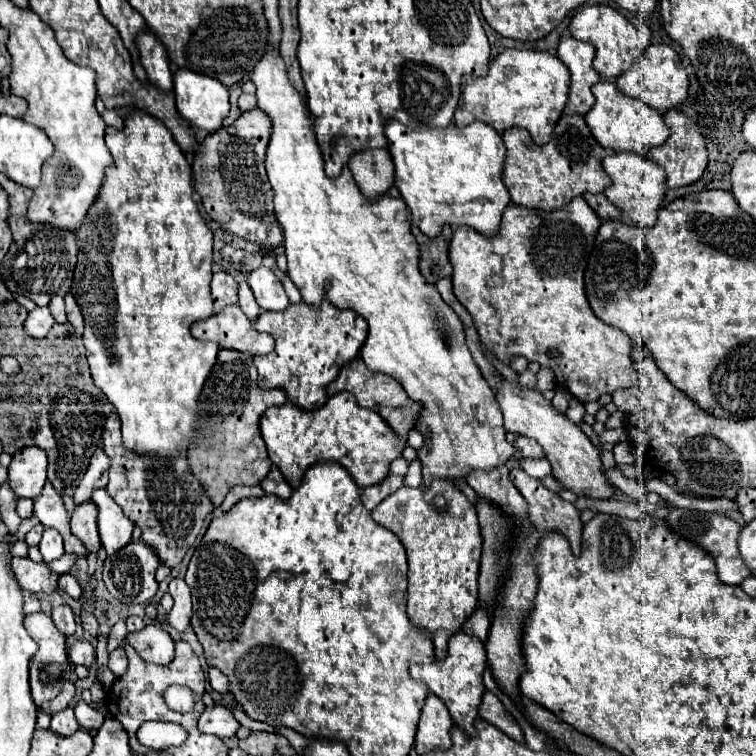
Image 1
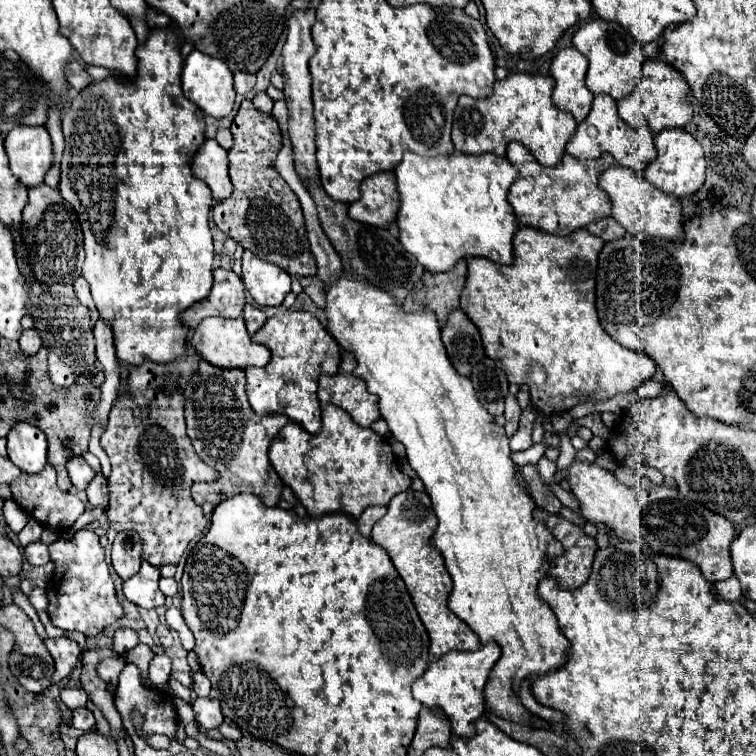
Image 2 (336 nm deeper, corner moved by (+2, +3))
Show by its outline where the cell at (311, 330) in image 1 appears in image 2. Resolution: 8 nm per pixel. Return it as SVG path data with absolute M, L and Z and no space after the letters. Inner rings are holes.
M288 309L270 317L252 337L256 343L272 351L272 359L264 367L246 367L246 393L256 415L282 413L308 433L318 433L322 403L316 397L320 373L336 373L340 367L340 347L320 321L308 311Z

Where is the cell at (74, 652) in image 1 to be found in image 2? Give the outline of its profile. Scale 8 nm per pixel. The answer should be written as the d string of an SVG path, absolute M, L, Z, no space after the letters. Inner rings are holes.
M106 657L106 659L102 659L98 665L96 665L96 673L98 673L98 677L102 679L102 681L106 681L108 685L116 685L116 681L118 681L118 675L120 675L120 671L124 669L124 661L122 659L118 659L118 657Z

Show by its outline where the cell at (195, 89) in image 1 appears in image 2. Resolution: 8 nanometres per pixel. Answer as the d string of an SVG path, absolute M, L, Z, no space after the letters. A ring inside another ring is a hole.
M192 51L186 61L184 61L184 69L182 69L182 89L186 99L192 99L206 115L222 119L226 115L230 115L232 107L234 107L234 87L232 87L232 71L228 69L228 65L224 65L224 61L208 57L200 51Z

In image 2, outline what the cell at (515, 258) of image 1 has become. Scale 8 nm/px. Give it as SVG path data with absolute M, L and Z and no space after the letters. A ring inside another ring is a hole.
M522 225L514 235L514 261L510 265L500 265L486 257L472 257L470 267L470 257L466 259L468 275L460 297L460 309L478 327L486 355L498 361L510 383L526 383L530 387L532 405L544 415L570 411L584 401L600 401L616 393L634 391L656 371L656 363L648 355L622 347L600 325L594 305L594 277L602 247L604 241L586 229L576 229L560 237Z

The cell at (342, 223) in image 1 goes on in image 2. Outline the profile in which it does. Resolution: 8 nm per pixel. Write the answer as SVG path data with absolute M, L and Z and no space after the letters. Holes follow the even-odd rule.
M344 271L324 287L326 299L326 329L338 341L342 351L350 351L358 365L354 373L362 377L368 391L380 401L382 419L388 423L392 437L406 447L410 467L422 479L426 493L432 499L432 509L438 517L438 527L432 535L432 545L442 553L446 569L452 577L452 593L448 597L450 609L468 623L478 635L480 643L498 643L502 657L494 665L486 683L486 705L498 715L510 721L528 721L536 727L550 727L544 721L532 717L522 709L516 689L528 675L544 675L558 669L566 661L568 641L558 629L558 621L552 609L540 601L538 581L548 573L550 559L562 553L562 545L552 537L543 522L534 521L534 499L518 481L518 467L510 459L508 437L502 425L496 425L494 417L480 405L472 381L462 377L448 359L444 343L440 339L440 323L428 309L408 313L404 307L384 289L368 283L354 273Z

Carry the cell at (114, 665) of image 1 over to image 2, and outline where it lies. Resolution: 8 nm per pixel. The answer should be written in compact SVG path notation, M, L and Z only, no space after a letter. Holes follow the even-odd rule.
M120 627L120 629L116 629L112 651L118 653L118 655L122 655L122 653L130 651L132 647L136 647L136 643L138 643L136 631L134 629L128 629L128 627Z

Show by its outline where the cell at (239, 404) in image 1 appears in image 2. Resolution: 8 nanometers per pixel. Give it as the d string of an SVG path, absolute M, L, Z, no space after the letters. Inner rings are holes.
M200 361L198 371L192 375L190 383L184 389L184 399L186 399L186 407L184 407L184 417L186 417L186 425L188 425L188 437L194 445L194 451L200 455L200 459L208 465L212 465L218 473L220 479L214 483L196 483L192 487L192 497L198 505L202 503L212 503L218 505L238 493L254 493L260 497L260 501L266 507L276 507L282 487L284 483L280 481L278 473L274 471L274 467L268 461L268 447L270 441L278 435L278 431L288 423L288 417L280 415L280 413L272 413L272 415L256 415L254 409L248 403L246 397L246 379L244 379L244 371L242 369L222 369L216 365L210 365L208 361Z

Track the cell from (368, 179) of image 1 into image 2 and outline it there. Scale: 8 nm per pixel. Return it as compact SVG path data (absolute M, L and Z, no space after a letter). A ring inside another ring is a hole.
M380 171L366 177L360 185L360 199L350 203L350 217L360 223L388 227L400 209L396 179L392 171Z

